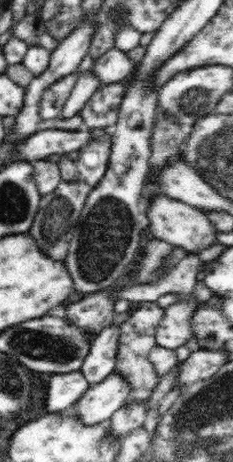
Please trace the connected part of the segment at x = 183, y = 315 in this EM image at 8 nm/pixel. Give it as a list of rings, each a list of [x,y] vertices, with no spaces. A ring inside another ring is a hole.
[[[179,295],[180,301],[165,309],[165,316],[157,326],[156,344],[169,350],[187,344],[187,341],[194,337],[189,320],[193,316],[193,310],[202,303],[193,299],[191,295]]]

